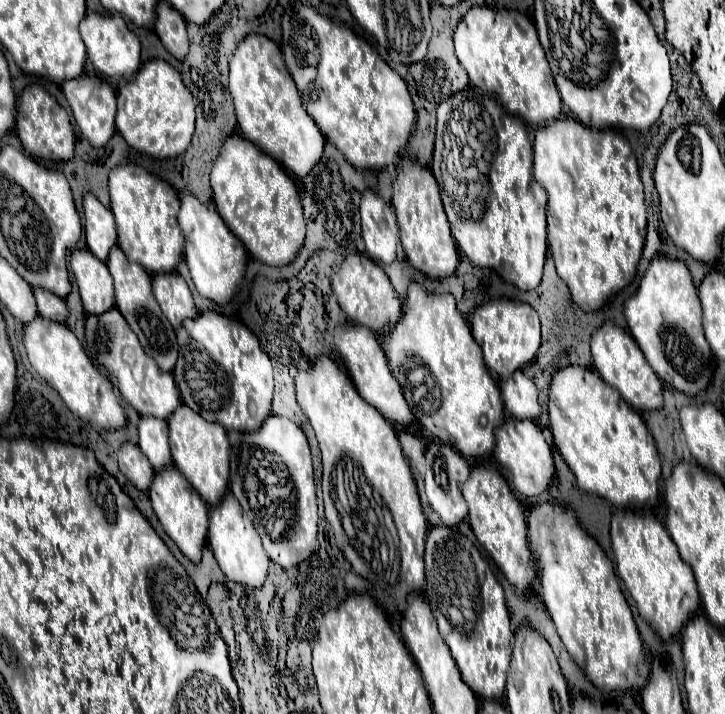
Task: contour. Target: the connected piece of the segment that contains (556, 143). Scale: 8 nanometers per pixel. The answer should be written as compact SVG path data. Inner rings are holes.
M573 118L555 120L535 132L533 140L535 180L547 190L547 244L555 260L559 278L567 284L573 302L583 310L601 308L611 296L623 290L635 276L641 258L647 206L639 166L627 140L615 130L585 128Z

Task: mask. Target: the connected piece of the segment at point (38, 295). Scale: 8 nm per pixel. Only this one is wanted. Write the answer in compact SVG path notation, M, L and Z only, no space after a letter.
M35 288L35 300L37 300L37 308L39 308L39 316L47 318L47 320L53 320L53 322L59 322L59 324L65 324L67 320L67 306L65 306L65 300L51 294L49 290L41 290L41 288Z

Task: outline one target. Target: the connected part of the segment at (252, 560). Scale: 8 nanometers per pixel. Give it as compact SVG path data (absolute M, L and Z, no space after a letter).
M227 494L221 504L213 506L209 516L209 538L207 544L221 568L221 572L237 584L245 584L251 588L261 588L267 578L269 568L269 556L265 554L261 546L261 538L257 536L257 530L253 528L251 520L245 516L241 504L237 504L233 494Z

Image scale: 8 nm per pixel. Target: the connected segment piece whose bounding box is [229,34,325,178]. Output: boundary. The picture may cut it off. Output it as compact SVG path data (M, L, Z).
M249 34L241 40L229 62L229 92L243 136L295 178L307 176L323 154L325 138L315 120L305 112L297 86L283 62L281 48L273 40L263 34Z

